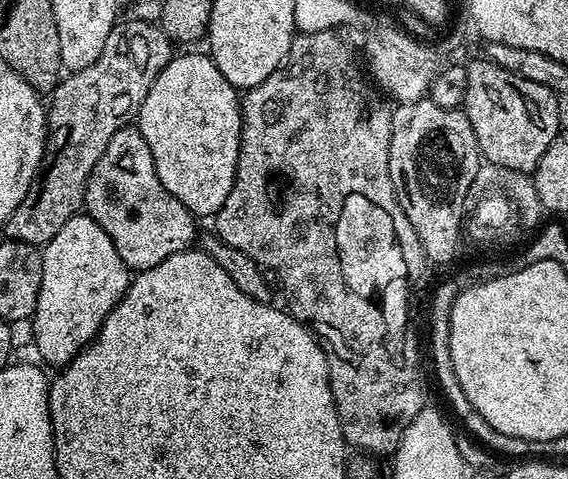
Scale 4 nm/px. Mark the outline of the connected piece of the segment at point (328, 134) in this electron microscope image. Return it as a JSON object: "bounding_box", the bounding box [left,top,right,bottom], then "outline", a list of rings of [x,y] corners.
{"bounding_box":[212,32,427,456],"outline":[[[307,32],[306,34],[297,34],[294,37],[289,54],[285,57],[285,63],[281,65],[278,70],[271,72],[271,76],[267,76],[267,80],[263,80],[263,84],[252,86],[251,89],[244,91],[243,97],[240,99],[241,104],[241,147],[239,148],[239,156],[237,157],[237,167],[235,168],[235,180],[231,184],[231,192],[227,196],[227,200],[223,200],[223,208],[219,208],[219,212],[212,219],[212,229],[215,231],[217,237],[222,238],[227,244],[231,244],[231,248],[239,248],[239,252],[247,252],[247,256],[251,256],[251,260],[255,260],[258,266],[264,268],[266,271],[277,273],[277,278],[281,281],[283,289],[289,293],[290,306],[287,306],[288,313],[293,317],[304,322],[306,326],[310,327],[318,339],[323,340],[324,345],[327,347],[328,353],[332,355],[333,359],[329,368],[329,383],[331,384],[331,392],[335,400],[335,408],[339,416],[339,424],[341,431],[345,437],[346,443],[350,447],[353,446],[357,452],[364,452],[369,456],[378,456],[377,454],[392,455],[394,450],[400,444],[401,434],[404,429],[414,420],[415,416],[419,415],[421,409],[427,406],[425,400],[425,374],[420,370],[417,365],[420,364],[421,358],[417,355],[417,342],[413,338],[409,338],[409,274],[417,274],[421,270],[421,265],[426,265],[427,259],[423,248],[419,244],[419,236],[415,236],[415,228],[411,228],[411,220],[407,220],[407,216],[403,212],[403,208],[397,199],[395,188],[391,184],[391,168],[389,167],[389,153],[391,152],[391,128],[393,127],[393,112],[394,107],[388,106],[384,102],[386,99],[367,81],[366,75],[361,75],[357,71],[357,66],[353,63],[353,58],[349,55],[349,50],[345,47],[346,39],[339,34],[332,34],[331,32]]]}

